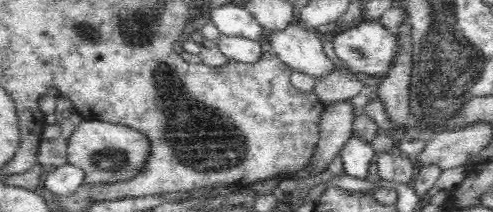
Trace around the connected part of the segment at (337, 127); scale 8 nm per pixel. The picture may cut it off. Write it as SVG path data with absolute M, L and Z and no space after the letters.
M349 99L324 107L320 118L320 138L315 154L311 158L311 164L289 175L288 178L307 178L327 170L328 164L340 153L341 147L354 136L355 109L353 108L354 105Z

